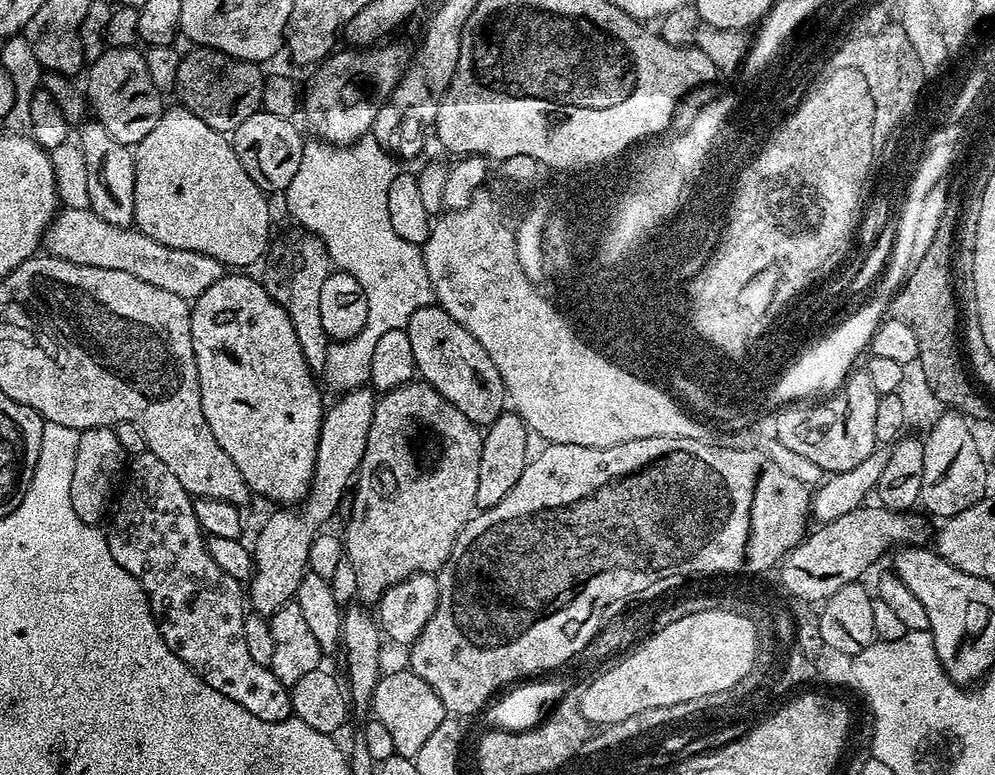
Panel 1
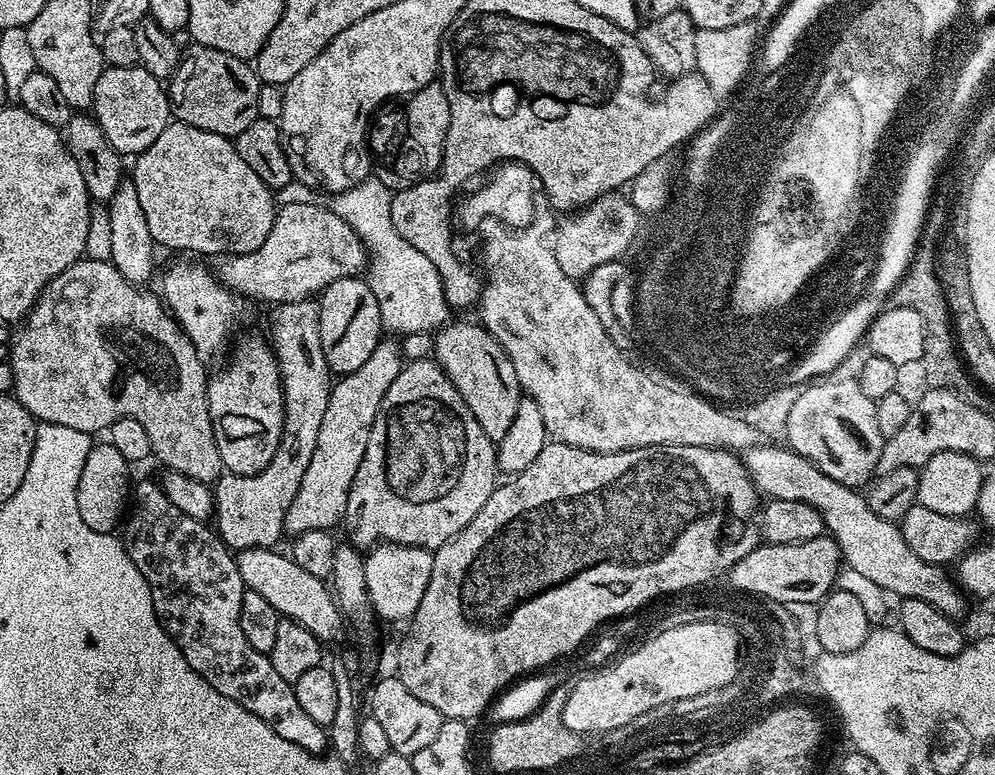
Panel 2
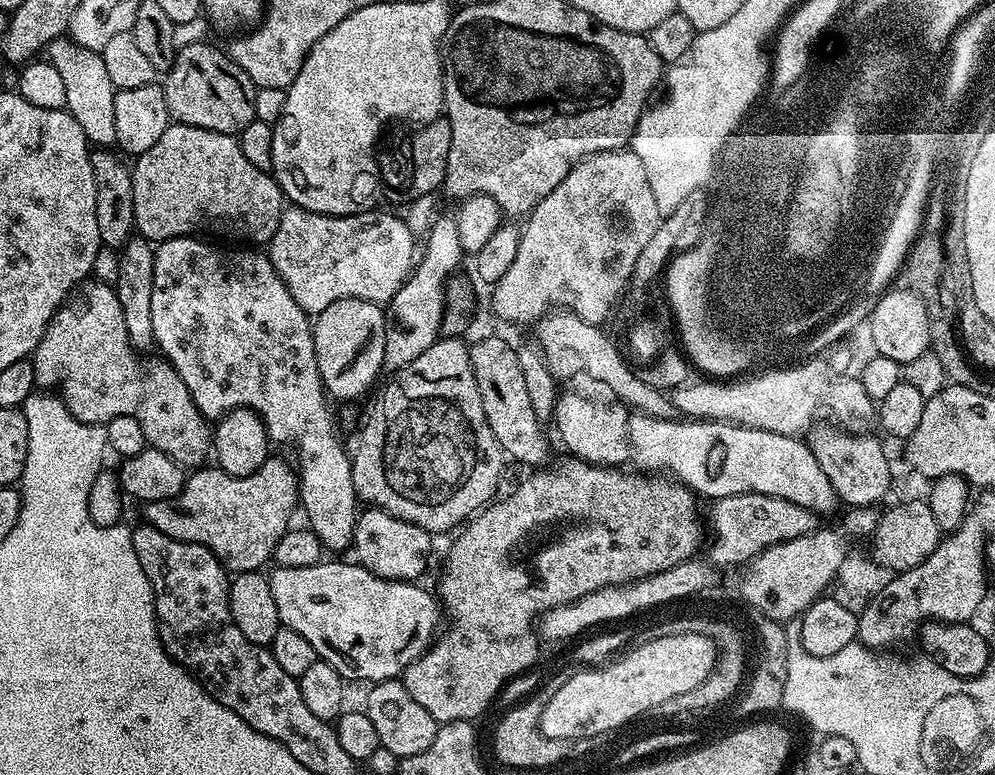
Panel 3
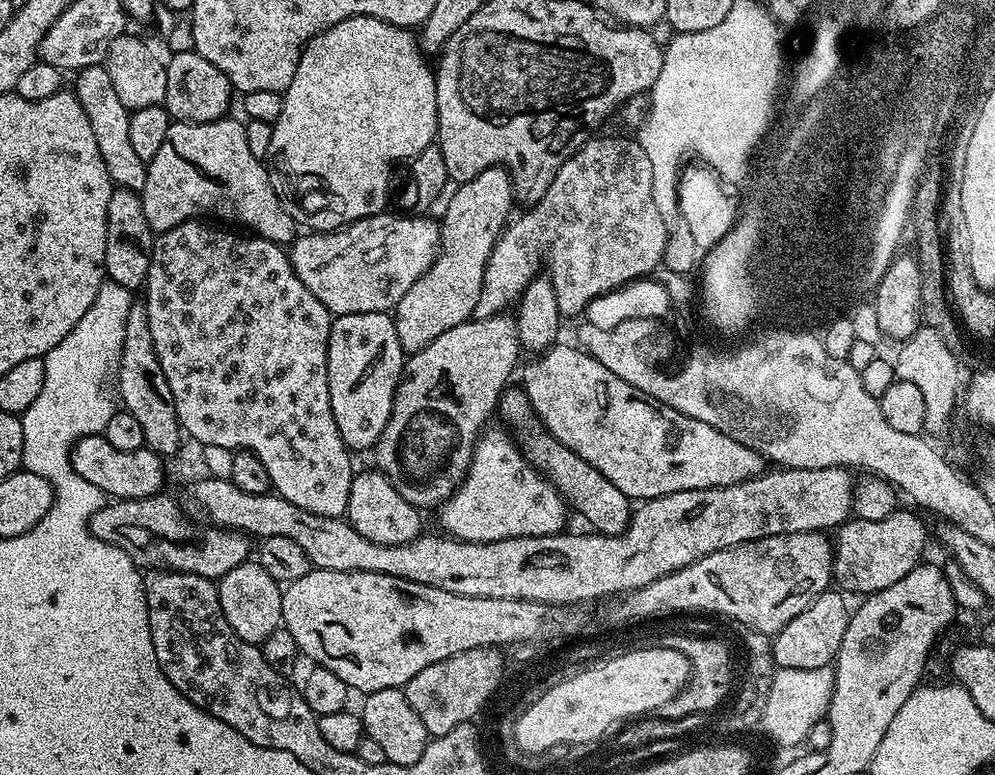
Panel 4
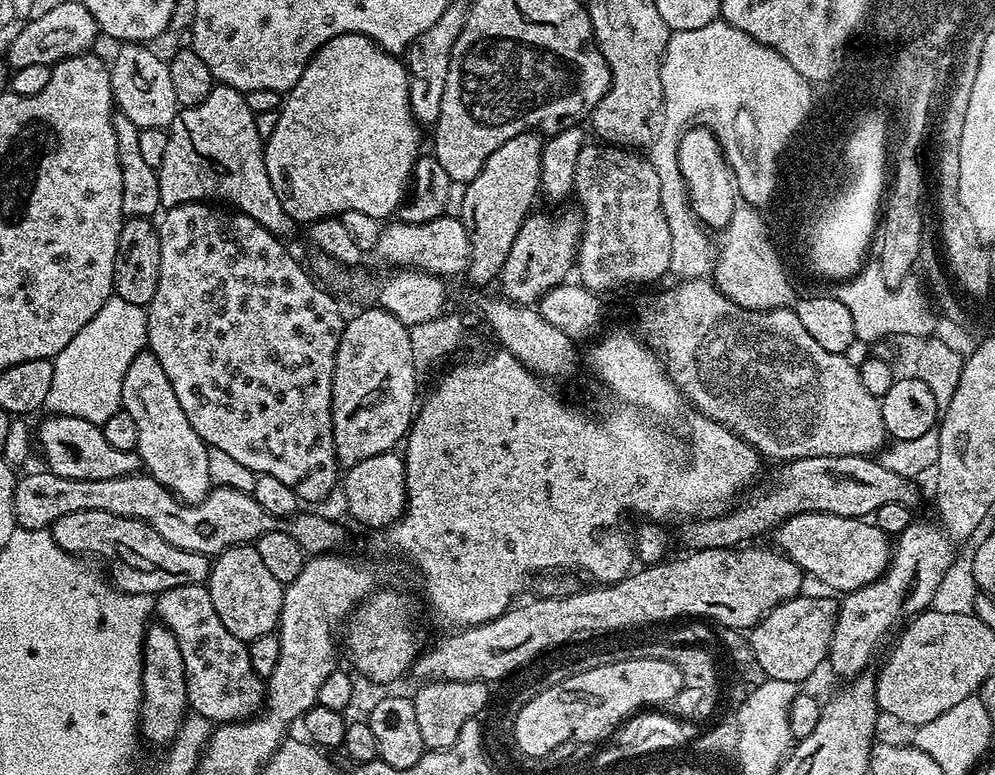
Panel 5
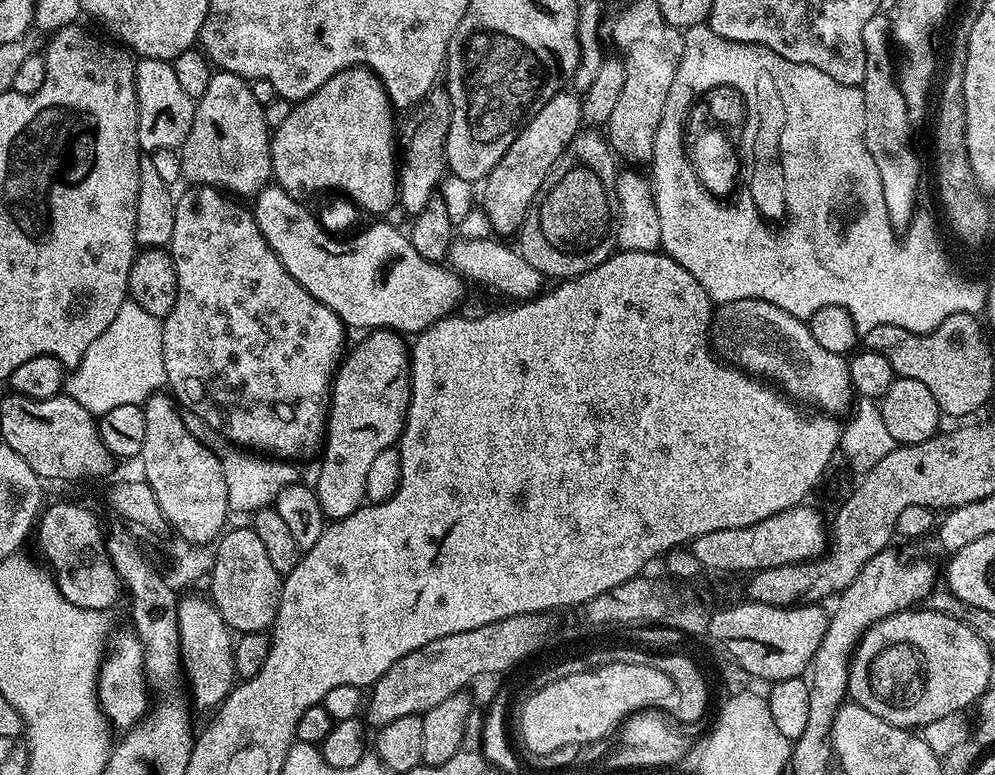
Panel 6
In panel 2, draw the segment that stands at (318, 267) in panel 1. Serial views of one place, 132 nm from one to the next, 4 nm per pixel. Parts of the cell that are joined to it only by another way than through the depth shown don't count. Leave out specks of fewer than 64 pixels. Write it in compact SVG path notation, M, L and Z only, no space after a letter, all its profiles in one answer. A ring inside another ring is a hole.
M312 298L298 302L286 302L275 305L271 312L272 324L276 329L272 332L270 344L275 351L276 362L280 366L280 381L284 387L282 438L278 442L278 450L274 450L274 458L270 458L268 465L258 474L249 476L224 474L215 481L212 494L215 508L214 528L230 550L272 548L279 542L280 536L285 535L286 510L290 510L290 502L294 502L294 494L298 494L298 486L302 486L302 477L306 475L306 470L310 467L310 458L314 454L314 446L318 442L318 429L321 428L322 418L326 415L326 406L330 403L334 383L332 367L326 362L326 354L322 354L319 303Z

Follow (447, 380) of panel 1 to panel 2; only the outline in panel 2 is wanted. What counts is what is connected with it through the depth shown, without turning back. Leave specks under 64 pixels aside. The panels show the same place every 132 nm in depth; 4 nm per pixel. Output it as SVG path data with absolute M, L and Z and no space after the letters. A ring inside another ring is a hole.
M451 321L434 338L433 357L462 394L474 418L493 442L505 437L522 395L522 389L504 347L478 322Z

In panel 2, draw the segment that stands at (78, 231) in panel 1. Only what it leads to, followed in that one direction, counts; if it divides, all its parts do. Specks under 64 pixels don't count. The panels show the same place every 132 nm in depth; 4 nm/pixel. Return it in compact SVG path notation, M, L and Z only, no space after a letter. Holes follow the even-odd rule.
M316 202L281 203L274 226L270 226L270 234L266 234L266 242L258 250L241 256L220 254L214 260L216 279L220 283L251 301L265 300L268 306L315 297L330 282L338 282L343 276L360 276L365 268L366 247L360 235L338 218L331 207L319 208Z

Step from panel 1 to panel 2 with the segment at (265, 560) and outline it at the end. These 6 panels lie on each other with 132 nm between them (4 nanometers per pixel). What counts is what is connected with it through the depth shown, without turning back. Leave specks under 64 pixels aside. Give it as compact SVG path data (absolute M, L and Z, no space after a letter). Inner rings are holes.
M392 338L380 339L370 358L366 358L358 370L341 375L333 383L310 467L302 477L298 494L294 494L294 502L290 502L290 510L286 510L285 533L299 534L323 528L332 530L335 524L337 527L343 521L350 486L354 482L354 474L358 474L358 466L362 466L362 454L366 454L366 442L370 442L370 430L374 426L378 406L382 406L382 398L386 390L390 390L390 382L398 378L402 367L401 345L388 339Z

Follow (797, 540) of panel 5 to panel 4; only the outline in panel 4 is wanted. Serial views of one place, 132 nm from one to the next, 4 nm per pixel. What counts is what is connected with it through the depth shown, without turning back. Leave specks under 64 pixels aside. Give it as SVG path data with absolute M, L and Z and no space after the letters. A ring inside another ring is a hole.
M897 510L881 520L849 518L834 532L832 575L835 583L840 583L845 593L886 590L886 586L894 586L898 578L906 578L906 574L921 563L923 556L920 555L927 540L928 532L923 522L912 512Z

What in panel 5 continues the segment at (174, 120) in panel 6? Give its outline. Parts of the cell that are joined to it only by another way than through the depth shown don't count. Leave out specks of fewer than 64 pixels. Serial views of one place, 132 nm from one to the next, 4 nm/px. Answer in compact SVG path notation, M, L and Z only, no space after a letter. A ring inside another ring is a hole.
M124 42L119 45L116 57L110 60L112 98L119 115L130 118L141 128L171 128L178 111L174 82L170 79L168 60L151 52L144 42Z

